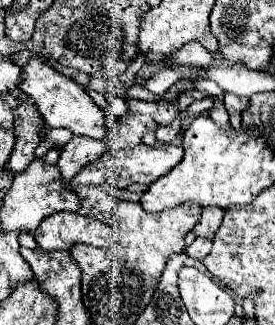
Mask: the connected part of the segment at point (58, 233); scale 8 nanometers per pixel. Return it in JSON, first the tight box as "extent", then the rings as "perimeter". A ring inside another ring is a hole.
{"extent":[36,213,110,251],"perimeter":[[[52,213],[36,231],[38,247],[44,251],[70,249],[74,243],[108,247],[110,227],[98,219],[80,213]]]}

